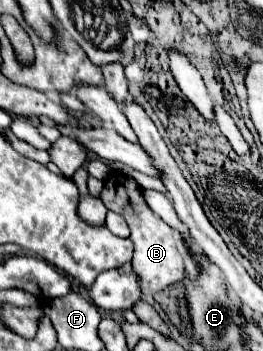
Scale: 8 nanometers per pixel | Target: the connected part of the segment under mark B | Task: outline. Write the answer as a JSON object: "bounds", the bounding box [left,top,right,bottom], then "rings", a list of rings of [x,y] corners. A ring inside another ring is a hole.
{"bounds":[101,173,185,293],"rings":[[[113,173],[105,181],[105,189],[101,193],[101,201],[107,205],[107,209],[123,215],[125,221],[129,223],[131,241],[135,243],[133,269],[135,269],[135,273],[139,273],[139,279],[141,279],[141,285],[143,285],[145,293],[155,293],[155,291],[165,289],[171,283],[183,281],[183,277],[185,277],[185,261],[183,261],[175,231],[159,215],[155,215],[147,207],[145,199],[143,199],[143,195],[139,191],[139,185],[135,181],[127,179],[125,175]]]}

